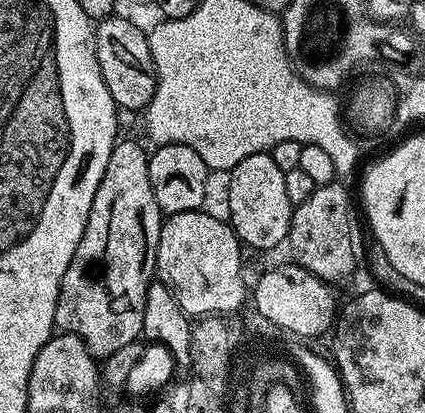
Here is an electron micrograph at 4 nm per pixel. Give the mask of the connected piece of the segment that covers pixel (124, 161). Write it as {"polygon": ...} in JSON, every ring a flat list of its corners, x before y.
{"polygon":[[125,140,115,142,112,156,108,156,108,168,92,200,92,212,88,212,84,236,60,284,60,296,54,317,55,327,59,331,77,336,99,360,120,353,125,346,132,345,142,334,146,289,150,287,156,274,154,257,164,221,162,209,156,204,156,196,152,192,152,180,148,176,149,163,148,150,140,143]]}

